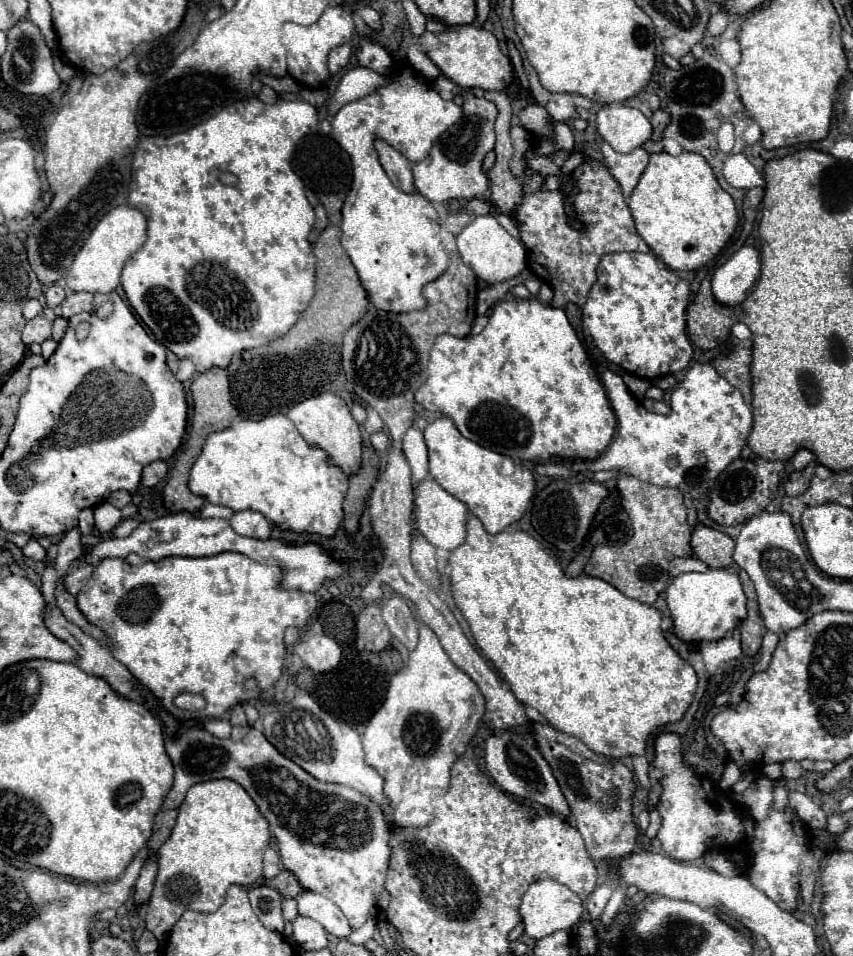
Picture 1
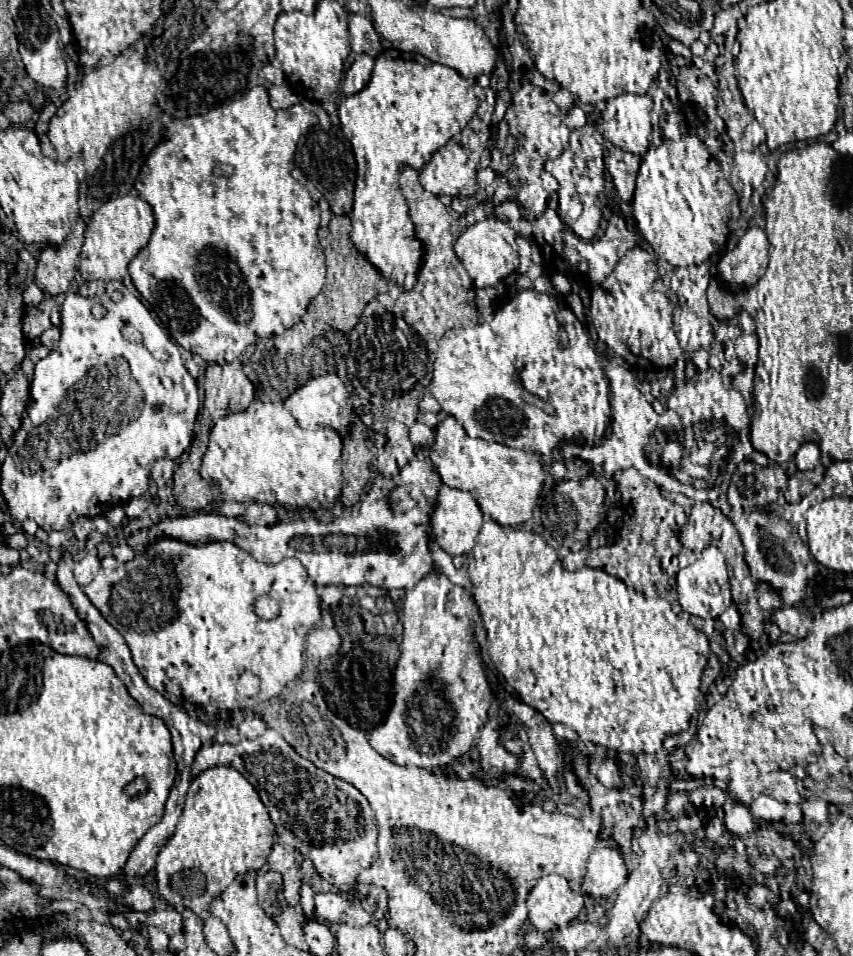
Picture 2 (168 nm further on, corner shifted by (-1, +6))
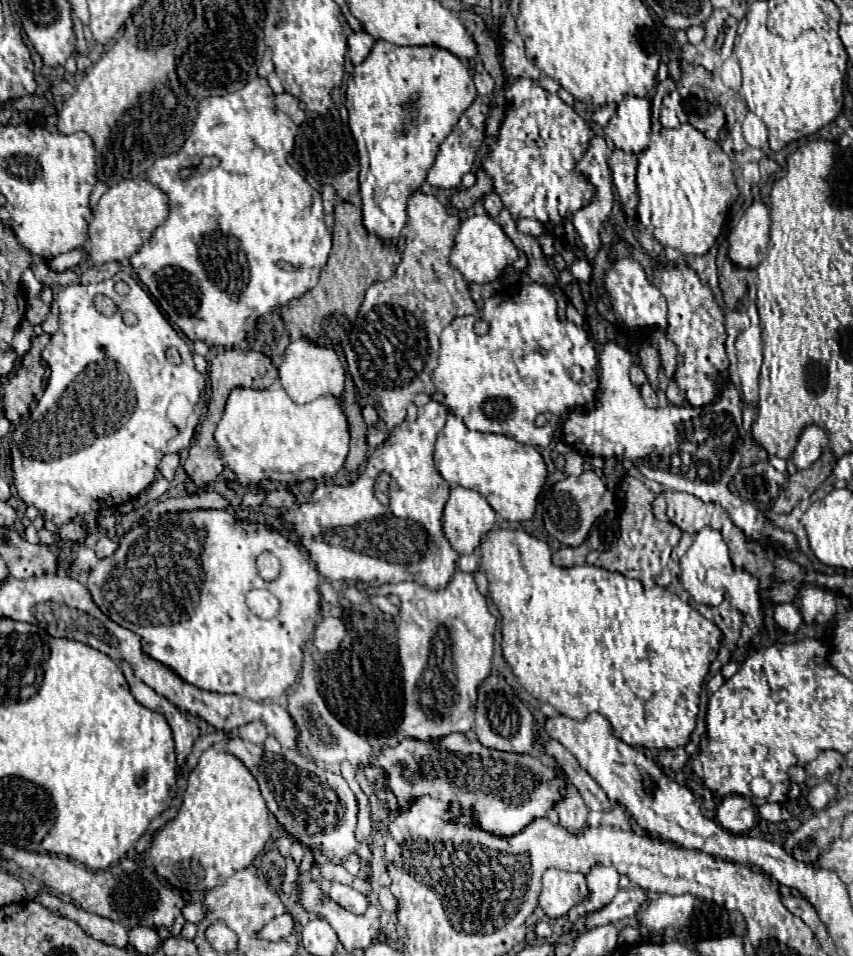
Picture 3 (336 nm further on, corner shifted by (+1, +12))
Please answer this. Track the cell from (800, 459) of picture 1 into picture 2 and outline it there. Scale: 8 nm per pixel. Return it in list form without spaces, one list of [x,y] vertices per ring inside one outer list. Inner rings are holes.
[[[803,444],[801,450],[797,452],[797,468],[799,470],[811,470],[815,468],[815,464],[819,462],[819,456],[821,456],[821,450],[819,450],[819,444]]]

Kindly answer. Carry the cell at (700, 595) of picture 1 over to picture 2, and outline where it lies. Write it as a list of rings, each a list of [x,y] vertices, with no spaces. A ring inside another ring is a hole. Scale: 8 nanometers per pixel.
[[[713,544],[701,550],[699,554],[695,554],[695,560],[677,572],[677,586],[679,586],[677,590],[679,590],[679,602],[683,610],[695,616],[717,618],[727,606],[733,603],[725,558],[719,554],[719,550]]]

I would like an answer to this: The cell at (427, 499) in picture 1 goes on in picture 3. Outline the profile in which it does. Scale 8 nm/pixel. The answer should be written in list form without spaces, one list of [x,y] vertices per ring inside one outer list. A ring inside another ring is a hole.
[[[453,486],[443,510],[443,534],[459,554],[471,554],[493,528],[495,510],[475,490]]]

